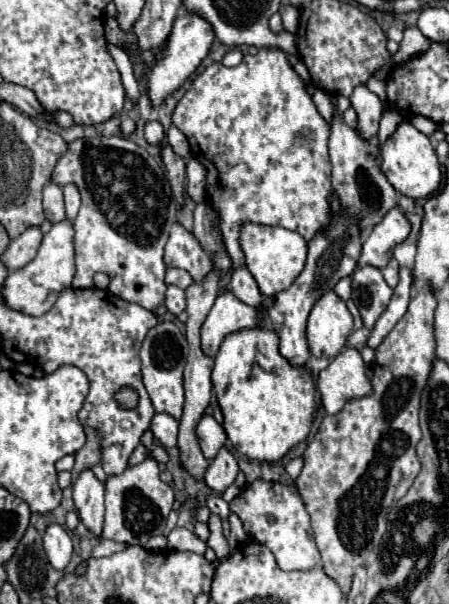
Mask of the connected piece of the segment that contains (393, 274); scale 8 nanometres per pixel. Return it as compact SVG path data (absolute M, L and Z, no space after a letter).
M391 259L389 265L387 265L381 273L383 273L387 285L389 285L389 287L395 287L395 285L397 285L397 279L399 279L399 263L397 263L395 259Z

